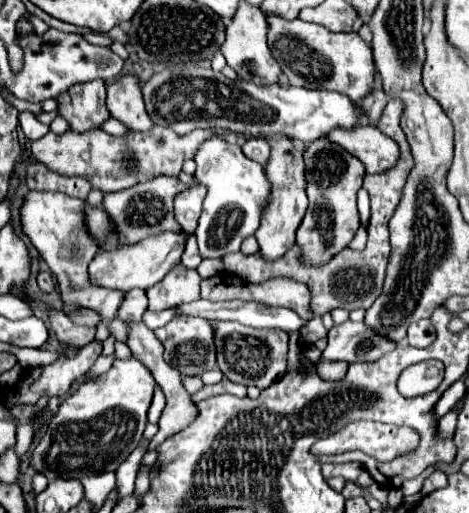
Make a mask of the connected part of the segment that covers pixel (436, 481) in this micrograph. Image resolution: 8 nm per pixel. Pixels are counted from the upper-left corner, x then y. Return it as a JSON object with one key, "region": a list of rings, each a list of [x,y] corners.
{"region":[[[434,470],[428,478],[426,478],[426,482],[424,482],[424,494],[428,494],[430,490],[438,490],[438,488],[442,488],[442,486],[446,486],[448,484],[448,476],[442,472],[442,470]]]}

